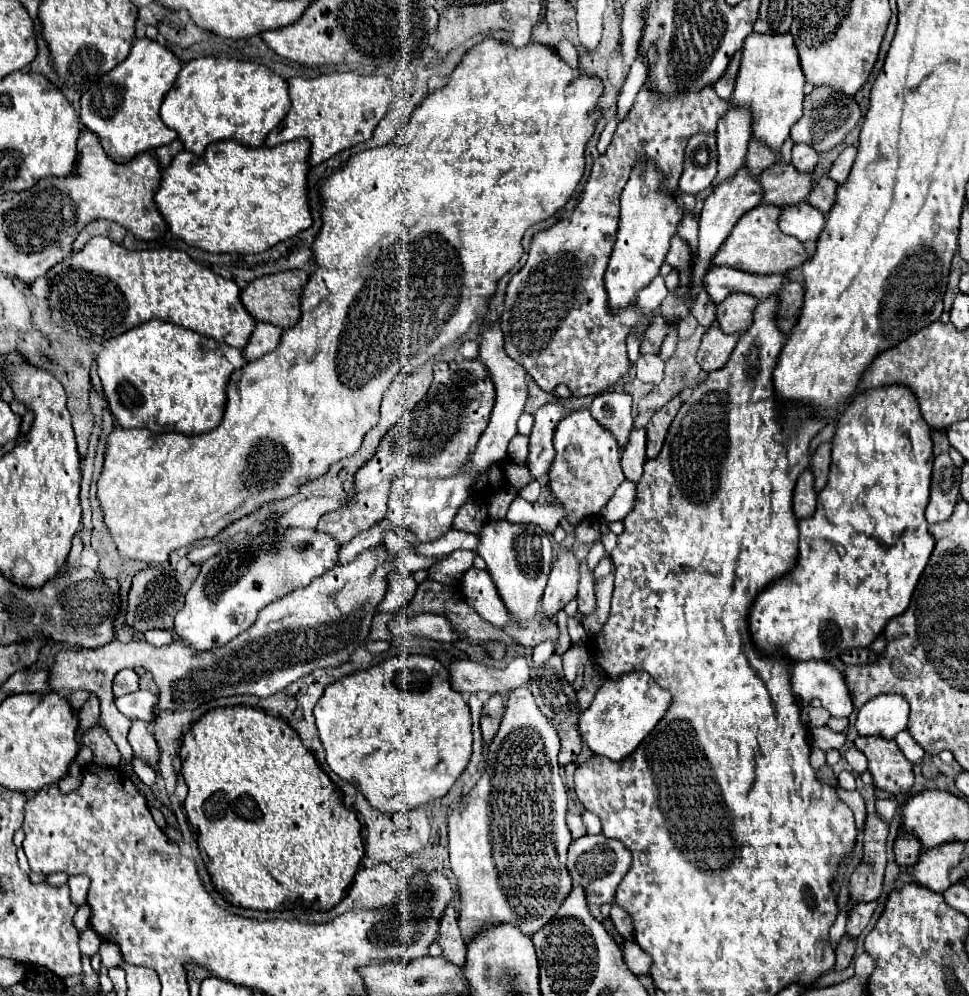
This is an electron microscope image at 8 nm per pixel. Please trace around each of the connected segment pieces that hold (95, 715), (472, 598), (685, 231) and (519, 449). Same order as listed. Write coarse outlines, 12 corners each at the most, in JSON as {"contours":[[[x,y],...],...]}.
{"contours":[[[90,696],[77,713],[80,728],[88,730],[100,716],[99,700]],[[488,570],[462,576],[466,602],[490,624],[512,618]],[[686,214],[678,226],[680,238],[698,248],[698,220]],[[516,434],[508,445],[510,460],[524,464],[529,437]]]}

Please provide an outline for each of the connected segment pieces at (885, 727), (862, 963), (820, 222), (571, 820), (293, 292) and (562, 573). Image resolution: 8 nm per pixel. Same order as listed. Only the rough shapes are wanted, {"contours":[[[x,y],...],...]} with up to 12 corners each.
{"contours":[[[898,694],[860,708],[860,736],[894,738],[908,726],[910,706]],[[868,952],[856,958],[856,976],[868,978],[874,960]],[[808,202],[782,208],[778,224],[800,242],[816,240],[824,214]],[[568,814],[568,828],[574,838],[586,834],[580,814]],[[306,270],[256,278],[242,302],[258,322],[300,320]],[[570,548],[558,552],[540,614],[550,618],[574,600],[580,560]]]}

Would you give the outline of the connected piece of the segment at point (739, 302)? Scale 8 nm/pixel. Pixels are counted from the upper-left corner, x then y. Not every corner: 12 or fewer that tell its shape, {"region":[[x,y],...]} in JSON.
{"region":[[744,292],[718,304],[716,320],[726,334],[742,334],[758,300]]}

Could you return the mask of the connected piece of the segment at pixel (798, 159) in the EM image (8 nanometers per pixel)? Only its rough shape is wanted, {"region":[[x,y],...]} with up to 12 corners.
{"region":[[794,144],[792,164],[810,172],[818,164],[818,152],[808,144]]}

